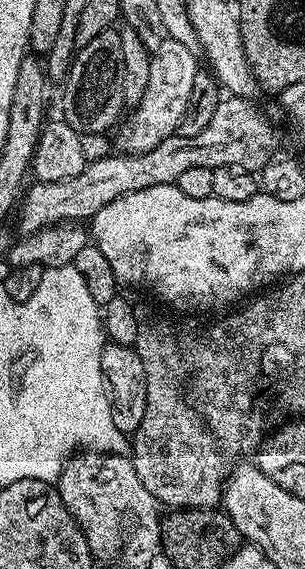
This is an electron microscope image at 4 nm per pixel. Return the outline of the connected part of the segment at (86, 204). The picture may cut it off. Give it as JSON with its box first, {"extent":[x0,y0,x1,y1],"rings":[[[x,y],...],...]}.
{"extent":[18,96,278,234],"rings":[[[227,96],[219,100],[212,123],[198,135],[172,135],[154,150],[138,154],[114,153],[109,157],[86,165],[80,175],[60,183],[33,182],[25,190],[18,205],[18,225],[23,234],[33,234],[39,225],[72,223],[74,219],[92,219],[100,208],[122,198],[132,191],[148,187],[175,184],[181,173],[189,168],[208,167],[216,170],[229,165],[241,165],[243,169],[260,171],[275,160],[278,149],[278,133],[274,125],[245,97]]]}

